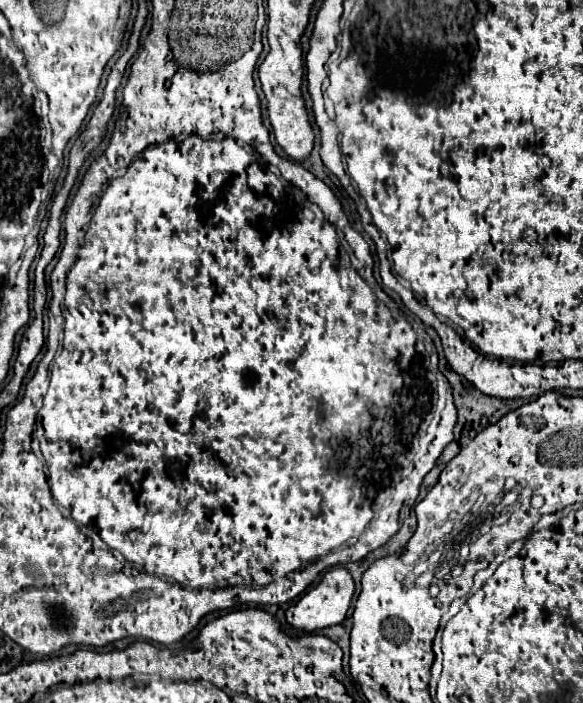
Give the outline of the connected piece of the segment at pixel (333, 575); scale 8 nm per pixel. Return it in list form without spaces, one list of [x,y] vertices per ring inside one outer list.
[[[345,567],[331,569],[323,575],[323,579],[317,587],[307,591],[295,605],[291,605],[287,609],[287,621],[295,629],[301,629],[301,631],[317,631],[317,629],[323,629],[323,627],[337,625],[345,619],[349,605],[351,605],[351,599],[353,599],[353,593],[355,593],[355,583],[353,583],[349,569],[345,569]]]

